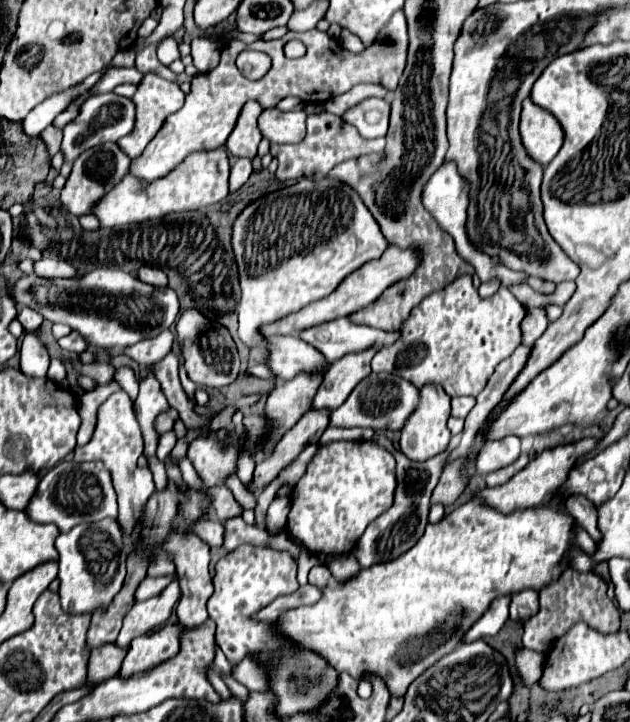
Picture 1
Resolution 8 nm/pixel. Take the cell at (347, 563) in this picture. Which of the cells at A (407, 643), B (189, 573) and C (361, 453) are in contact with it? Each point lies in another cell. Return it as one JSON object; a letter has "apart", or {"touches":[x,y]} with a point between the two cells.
{"A":{"touches":[352,577]},"B":"apart","C":{"touches":[342,554]}}

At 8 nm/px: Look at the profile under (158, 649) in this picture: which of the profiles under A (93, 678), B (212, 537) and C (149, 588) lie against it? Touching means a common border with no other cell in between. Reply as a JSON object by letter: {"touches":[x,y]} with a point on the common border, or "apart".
{"A":{"touches":[122,661]},"B":"apart","C":"apart"}

